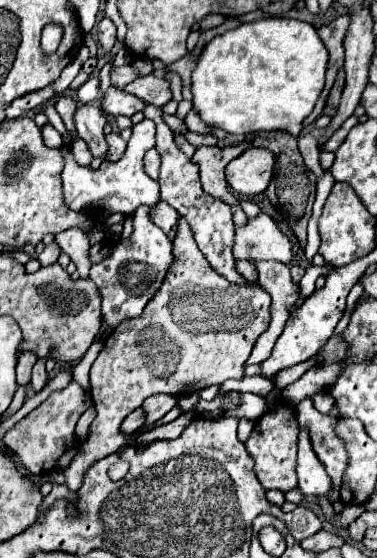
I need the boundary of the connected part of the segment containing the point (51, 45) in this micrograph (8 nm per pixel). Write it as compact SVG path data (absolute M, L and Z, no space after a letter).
M47 24L47 26L43 28L41 48L45 48L45 54L57 50L61 36L63 36L63 30L61 30L61 26L57 26L57 24Z

